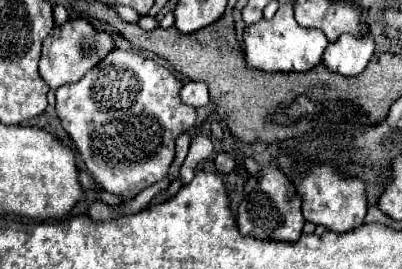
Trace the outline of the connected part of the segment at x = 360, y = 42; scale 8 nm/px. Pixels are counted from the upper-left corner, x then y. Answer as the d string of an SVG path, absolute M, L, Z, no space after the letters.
M342 35L336 43L330 43L324 53L324 65L338 75L354 77L360 75L374 55L372 37Z

